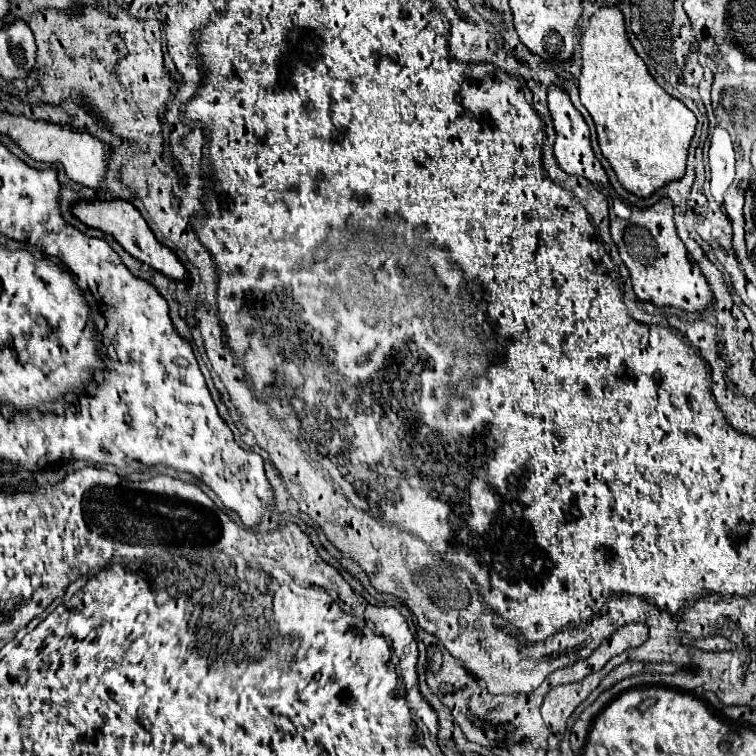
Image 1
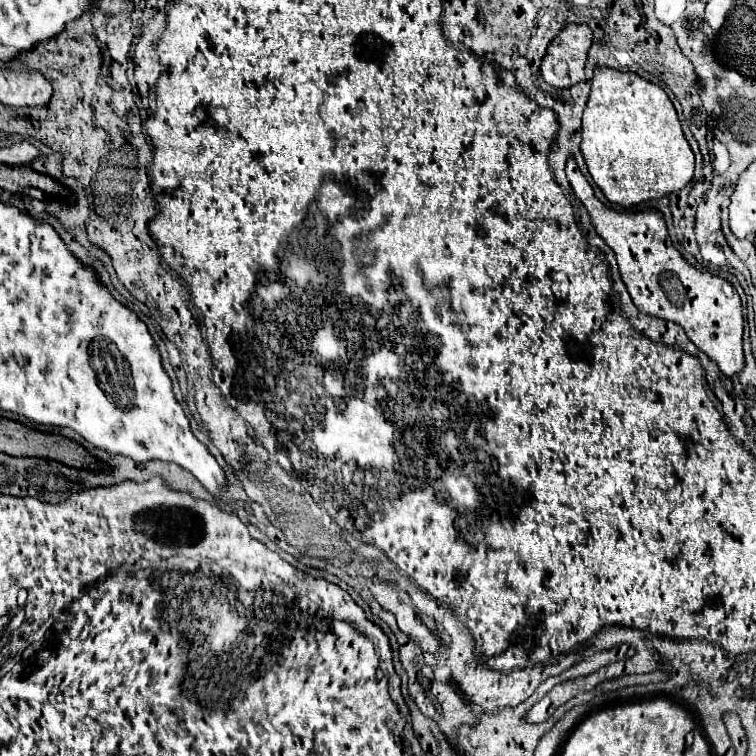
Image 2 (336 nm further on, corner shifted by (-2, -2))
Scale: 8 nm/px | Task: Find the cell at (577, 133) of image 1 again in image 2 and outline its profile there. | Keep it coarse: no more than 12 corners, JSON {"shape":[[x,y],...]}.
{"shape":[[566,175],[638,311],[678,323],[732,377],[742,307],[674,249],[660,211],[618,215]]}

